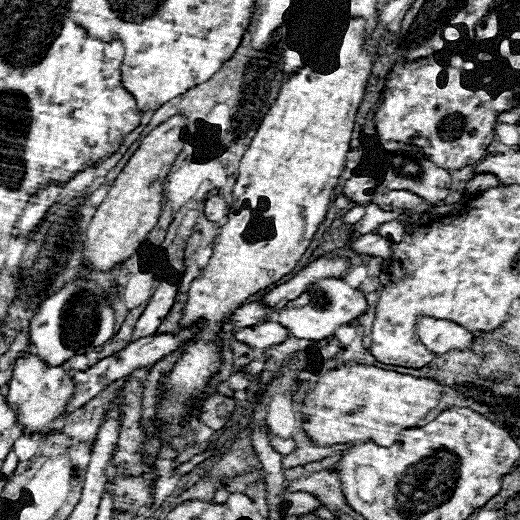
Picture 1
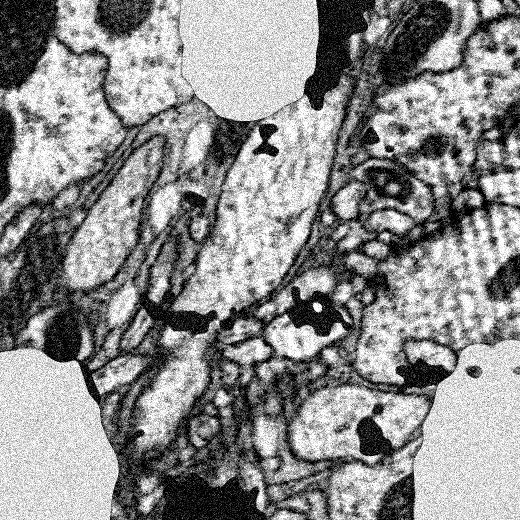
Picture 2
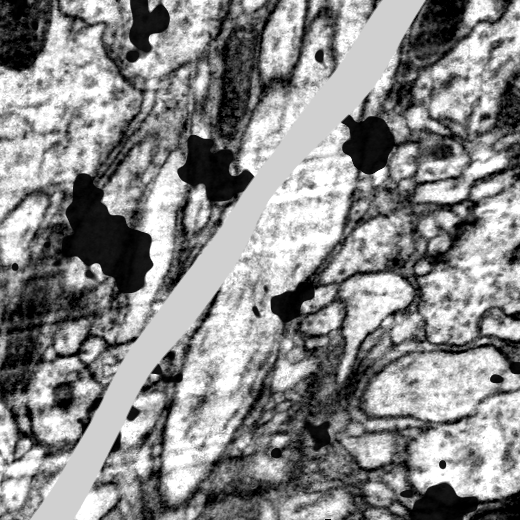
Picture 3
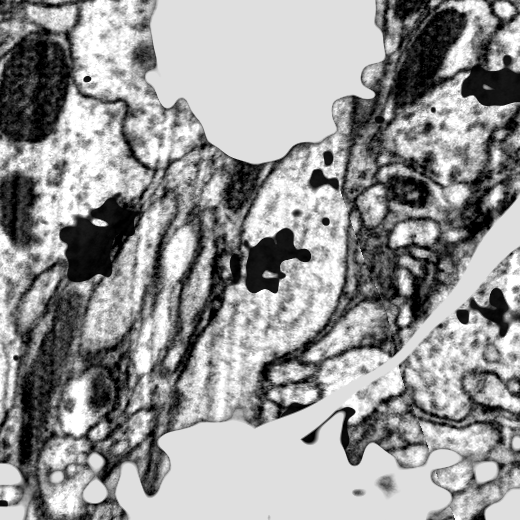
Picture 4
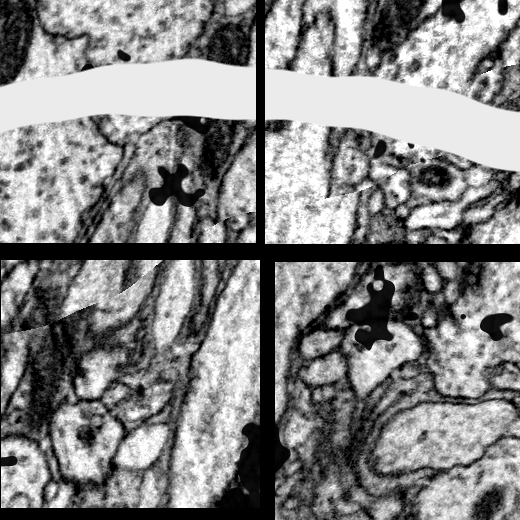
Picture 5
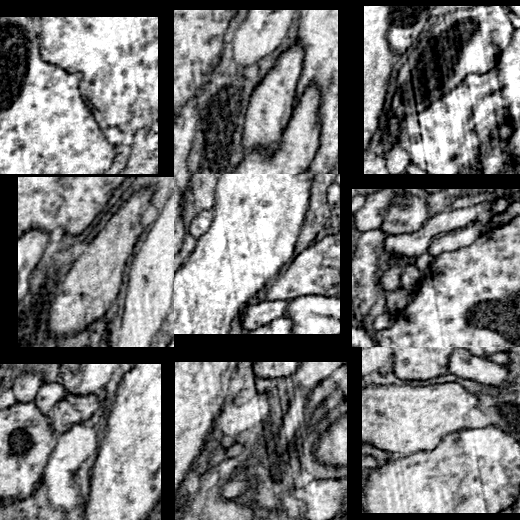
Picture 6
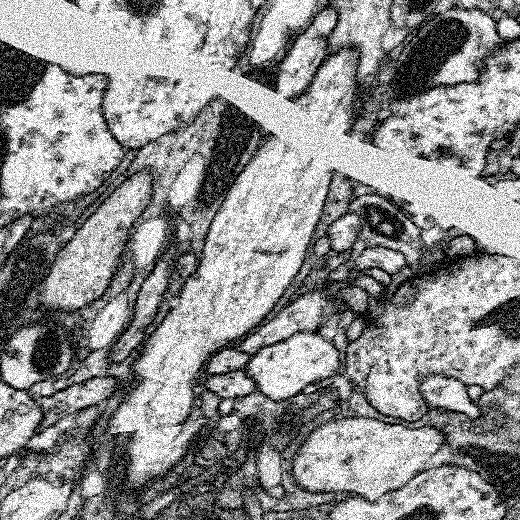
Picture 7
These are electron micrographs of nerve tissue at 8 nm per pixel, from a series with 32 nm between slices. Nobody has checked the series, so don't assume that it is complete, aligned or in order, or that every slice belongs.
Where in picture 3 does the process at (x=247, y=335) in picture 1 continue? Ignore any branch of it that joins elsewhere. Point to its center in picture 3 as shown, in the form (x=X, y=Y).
(x=330, y=318)

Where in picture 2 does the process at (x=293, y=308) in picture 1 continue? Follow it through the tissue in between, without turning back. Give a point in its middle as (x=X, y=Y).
(x=300, y=334)

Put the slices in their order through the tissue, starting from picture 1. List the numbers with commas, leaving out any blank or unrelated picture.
1, 2, 7, 4, 5, 3, 6

